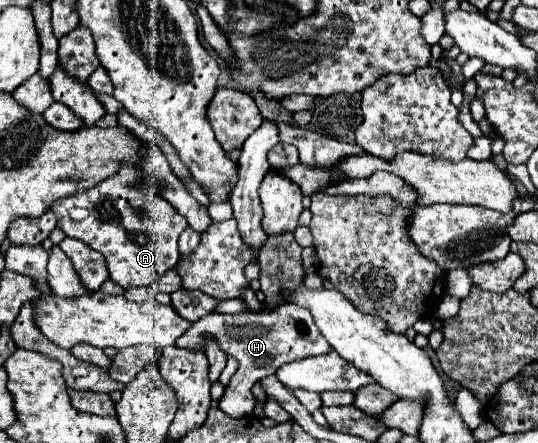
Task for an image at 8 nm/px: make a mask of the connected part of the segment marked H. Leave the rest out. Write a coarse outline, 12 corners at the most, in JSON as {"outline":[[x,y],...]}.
{"outline":[[298,304],[206,314],[176,340],[208,338],[236,358],[224,400],[254,410],[250,388],[282,364],[332,350]]}

